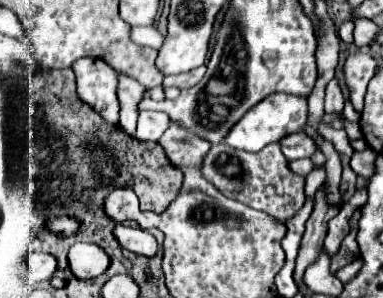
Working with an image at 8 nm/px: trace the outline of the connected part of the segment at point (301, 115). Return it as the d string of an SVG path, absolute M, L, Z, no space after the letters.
M275 93L259 101L255 107L251 107L251 111L247 111L247 115L243 115L243 119L239 119L235 127L231 127L225 143L241 151L259 151L265 145L275 143L289 133L303 131L305 123L307 123L307 99L287 93Z

